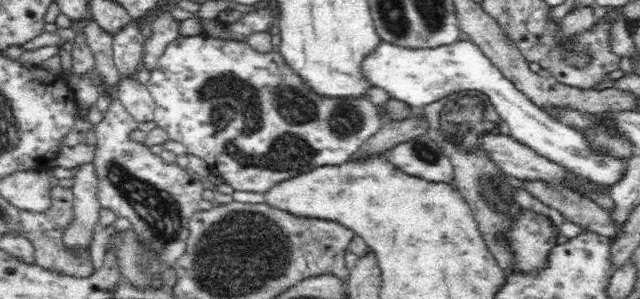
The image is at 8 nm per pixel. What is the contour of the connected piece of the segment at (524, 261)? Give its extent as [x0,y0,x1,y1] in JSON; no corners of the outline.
[507,209,559,272]

